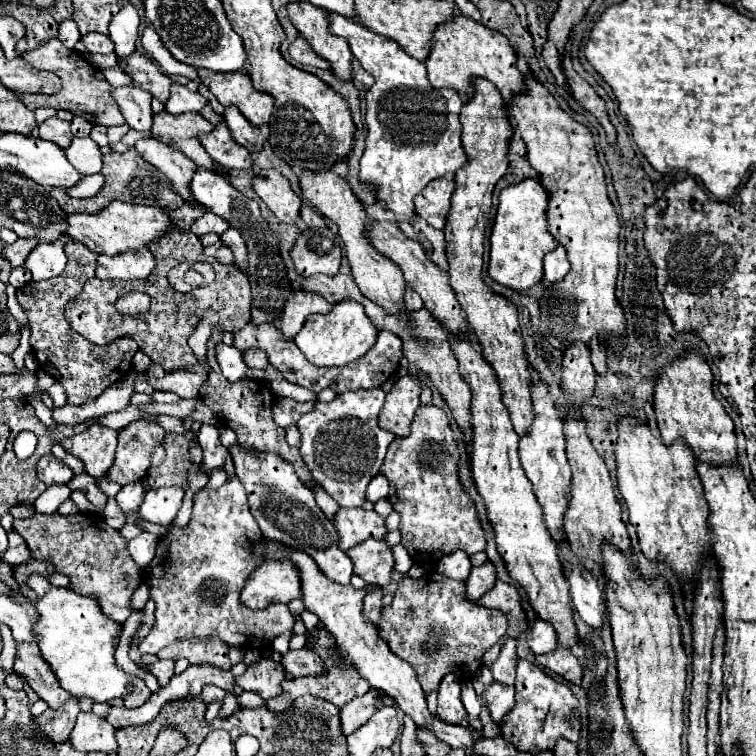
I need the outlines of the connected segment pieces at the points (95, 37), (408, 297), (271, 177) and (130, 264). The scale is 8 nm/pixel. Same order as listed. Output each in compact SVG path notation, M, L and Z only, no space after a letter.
M92 32L88 36L82 36L82 40L86 42L86 48L92 54L110 54L110 52L114 52L114 44L112 44L112 40L106 34Z
M406 286L406 290L404 290L404 308L406 310L418 310L420 306L424 306L422 298L410 286Z
M260 170L254 178L256 194L266 202L266 206L278 216L284 224L296 224L300 218L302 200L290 188L288 178L276 170Z
M126 252L120 256L98 256L96 278L102 280L134 280L134 278L148 278L156 260L152 252Z

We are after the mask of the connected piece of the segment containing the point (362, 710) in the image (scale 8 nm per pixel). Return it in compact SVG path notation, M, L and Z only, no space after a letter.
M376 688L368 690L362 698L348 702L340 710L340 720L342 720L342 728L344 728L346 736L350 732L358 730L364 722L368 722L370 716L374 716L374 712L378 708L386 708L386 706L392 706L392 704L394 704L394 700L388 698L384 692L378 692Z

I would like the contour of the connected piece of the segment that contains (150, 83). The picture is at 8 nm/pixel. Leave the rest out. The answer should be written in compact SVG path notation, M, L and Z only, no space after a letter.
M138 52L128 58L120 60L120 66L132 74L132 82L144 90L150 90L154 98L158 98L162 104L168 102L170 98L170 88L172 88L172 78L166 76L146 54Z

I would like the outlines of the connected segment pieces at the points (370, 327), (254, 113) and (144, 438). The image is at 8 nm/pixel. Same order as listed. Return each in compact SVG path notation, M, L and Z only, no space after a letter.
M346 302L346 304L336 304L330 314L310 314L302 330L294 336L294 342L308 362L312 362L314 366L330 368L330 366L350 364L360 356L364 356L376 342L376 334L378 330L364 314L362 304Z
M198 70L198 76L220 104L236 104L252 124L260 126L270 120L274 100L266 92L258 92L246 72Z
M144 420L130 422L118 432L118 450L112 468L106 472L108 480L118 484L130 484L142 480L150 466L150 454L154 444L164 438L164 430L158 424Z

